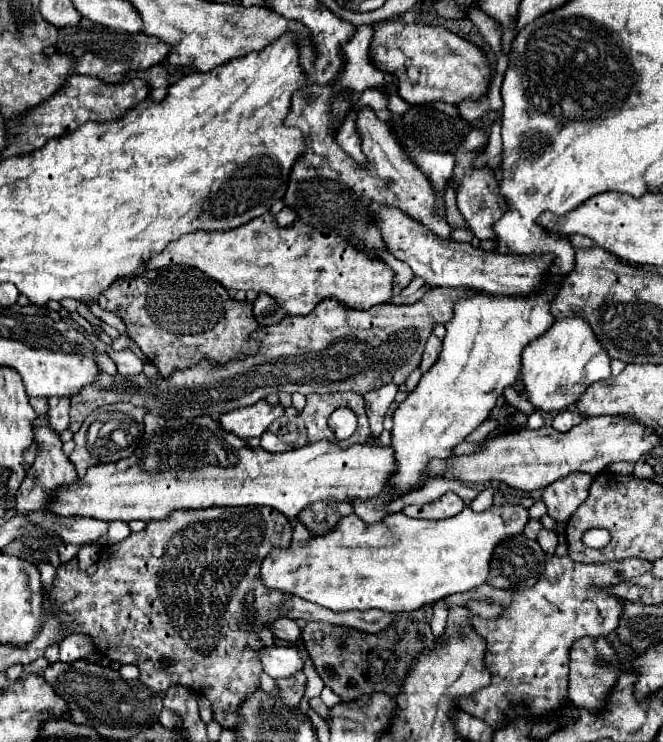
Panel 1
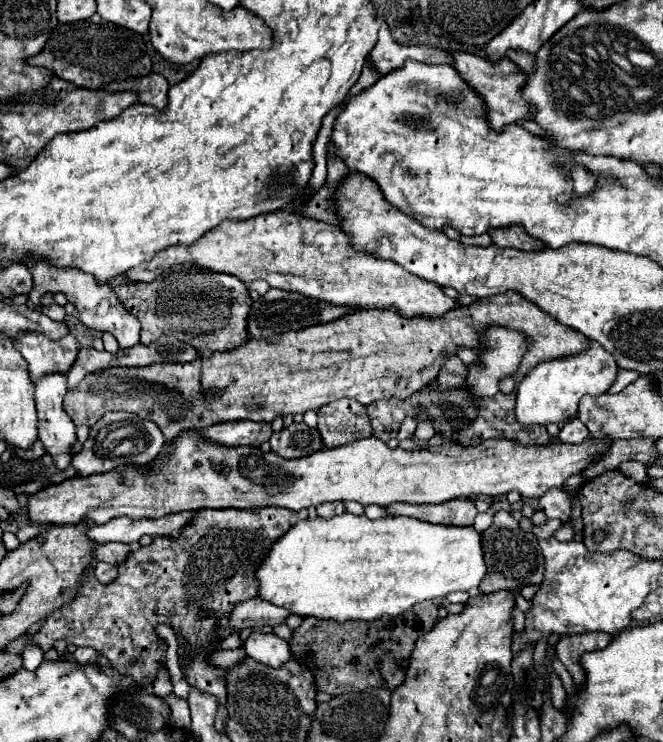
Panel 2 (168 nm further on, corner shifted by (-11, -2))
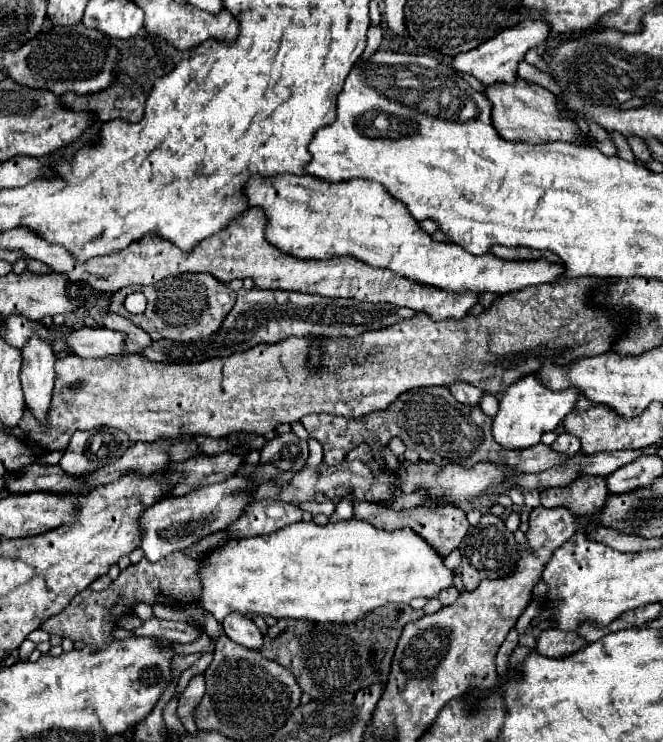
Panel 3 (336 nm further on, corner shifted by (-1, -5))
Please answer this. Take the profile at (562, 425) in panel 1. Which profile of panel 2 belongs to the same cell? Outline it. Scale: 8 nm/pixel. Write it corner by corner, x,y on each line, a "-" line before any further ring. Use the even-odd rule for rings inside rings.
570,419
562,425
558,437
564,443
582,443
582,439
590,437
590,431
584,427
584,423
580,419

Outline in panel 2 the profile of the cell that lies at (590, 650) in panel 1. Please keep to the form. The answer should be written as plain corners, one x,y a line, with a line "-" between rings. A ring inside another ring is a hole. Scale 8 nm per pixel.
584,633
584,635
566,635
564,639
558,641
556,645
556,655
558,659
564,663
564,667
570,671
576,687
584,687
586,681
586,673
580,665
580,657
586,651
594,651
594,649
604,649
608,647
608,643
612,641
612,635
608,633

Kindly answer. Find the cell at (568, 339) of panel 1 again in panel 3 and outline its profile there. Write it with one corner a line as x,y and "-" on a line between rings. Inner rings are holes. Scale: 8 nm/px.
528,374
518,382
514,382
502,396
500,410
494,416
492,436
506,450
526,450
530,446
536,446
544,432
556,430
556,426
564,420
564,416
572,412
576,400
578,394
574,394
574,390
560,390
560,392
546,390
544,386
540,386
534,374

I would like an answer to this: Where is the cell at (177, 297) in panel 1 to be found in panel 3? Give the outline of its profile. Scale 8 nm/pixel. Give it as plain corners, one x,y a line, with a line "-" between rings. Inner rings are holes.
182,274
174,278
166,278
162,282
156,282
152,286
128,286
112,294
108,310
120,316
126,316
136,326
142,328
152,336
152,340
168,338
168,340
182,340
192,342
198,338
206,338
218,330
222,324
222,318
232,310
236,302
236,292
218,282
214,276
208,274
-
132,292
142,292
148,300
146,312
142,315
131,315
124,308
124,298

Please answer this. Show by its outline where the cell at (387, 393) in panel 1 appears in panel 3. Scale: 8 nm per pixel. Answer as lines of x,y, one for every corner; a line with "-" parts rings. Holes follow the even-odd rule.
416,388
400,394
386,410
372,412
360,420
350,418
334,418
330,414
310,414
302,418
304,428
316,438
324,448
324,462
334,466
342,464
350,450
360,444
370,446
370,456
378,462
382,470
386,470
386,462
382,456
382,448
388,446
392,438
400,438
406,448
416,450
424,462
432,462
438,468
446,464
458,464
462,468
474,468
480,462
492,462
498,466
508,466
514,472
542,472
558,466
558,462
566,462
564,454
554,452
546,444
532,446
530,450
502,450
492,438
492,418
488,418
480,406
462,406
454,400
448,388

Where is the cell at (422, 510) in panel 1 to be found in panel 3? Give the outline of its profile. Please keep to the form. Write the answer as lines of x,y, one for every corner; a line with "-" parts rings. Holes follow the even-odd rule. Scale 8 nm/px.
354,502
354,518
358,520
366,520
372,526
380,528
380,530
398,530
398,528
412,528
418,536
422,536
442,558
446,558
454,548
458,548
458,544
462,542
462,538
466,536
470,524
466,520
466,512
458,506
446,504
440,506
438,510
402,510
402,512
394,512
394,510
386,510
384,506
378,506
374,502

